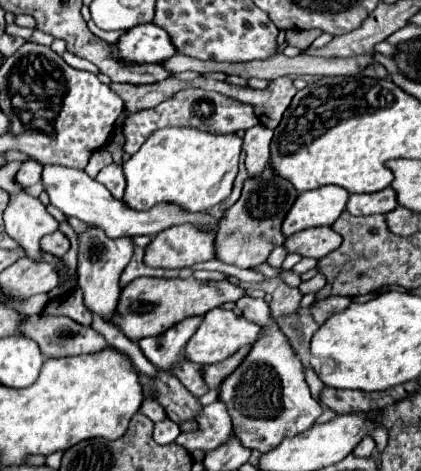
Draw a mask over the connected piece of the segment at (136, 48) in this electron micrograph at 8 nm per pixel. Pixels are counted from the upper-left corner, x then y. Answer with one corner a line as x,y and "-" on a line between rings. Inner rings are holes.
152,21
128,29
116,43
114,51
122,61
138,63
162,63
176,53
178,49
172,45
170,35

